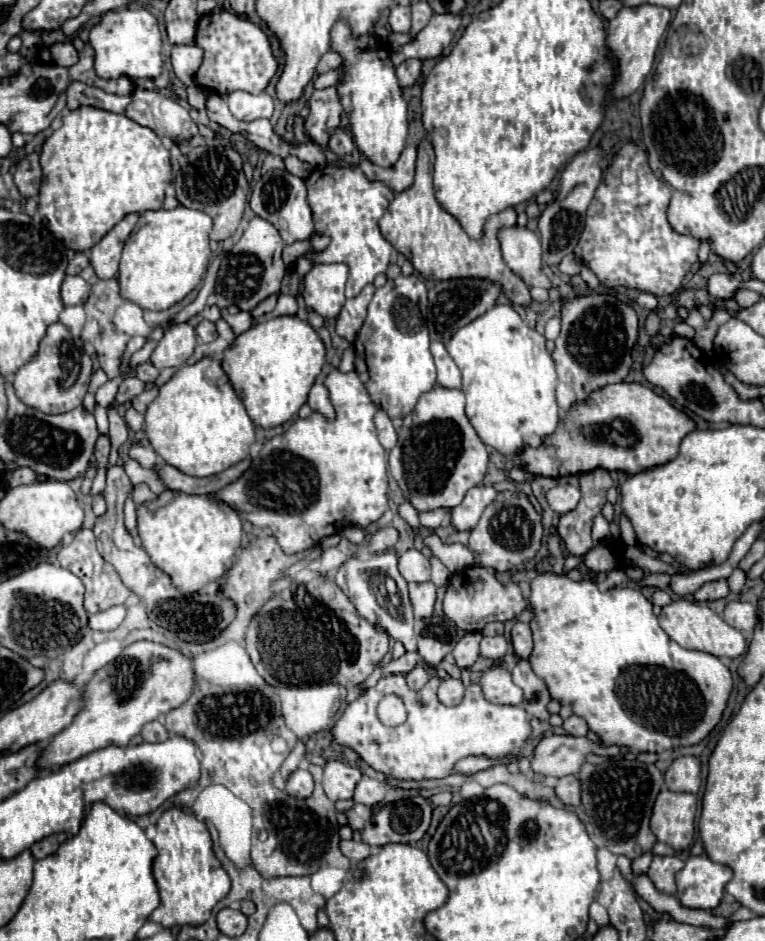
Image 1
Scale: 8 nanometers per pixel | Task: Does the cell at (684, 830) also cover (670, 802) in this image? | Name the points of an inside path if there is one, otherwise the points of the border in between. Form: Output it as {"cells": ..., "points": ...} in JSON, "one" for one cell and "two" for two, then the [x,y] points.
{"cells":"one","points":[[679,829]]}

